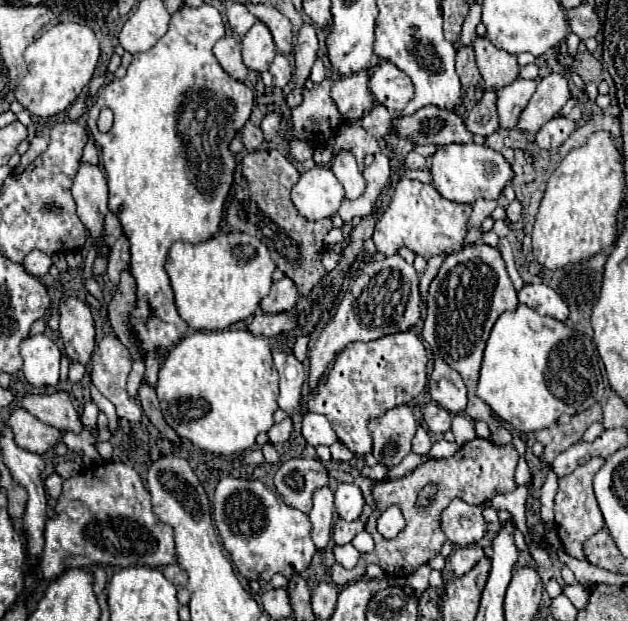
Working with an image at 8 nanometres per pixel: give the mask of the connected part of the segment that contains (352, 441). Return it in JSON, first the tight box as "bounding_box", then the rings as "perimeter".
{"bounding_box":[305,331,427,457],"perimeter":[[[413,331],[395,333],[395,335],[381,337],[377,341],[369,341],[369,343],[359,343],[357,341],[357,343],[347,345],[335,357],[335,363],[333,363],[331,371],[325,375],[325,379],[319,381],[319,385],[313,391],[309,391],[309,395],[305,399],[305,407],[307,407],[307,411],[323,413],[329,419],[329,423],[331,423],[333,431],[337,433],[339,441],[353,455],[365,457],[365,455],[371,453],[371,437],[367,433],[367,421],[371,417],[381,415],[389,407],[411,401],[413,397],[417,397],[425,389],[425,383],[427,383],[427,351],[425,351],[421,339]]]}

